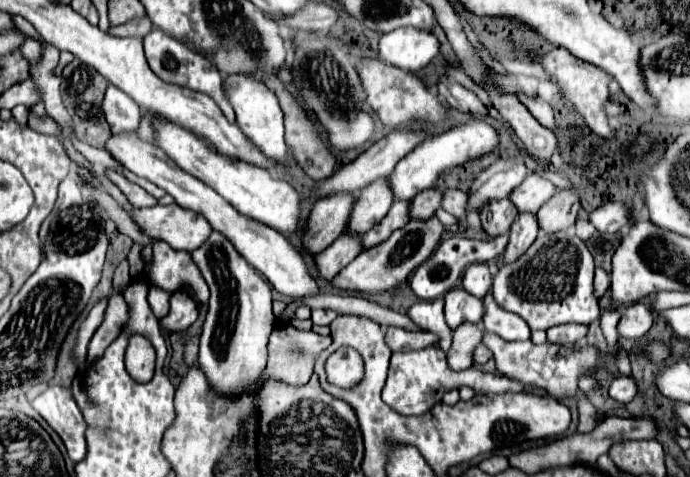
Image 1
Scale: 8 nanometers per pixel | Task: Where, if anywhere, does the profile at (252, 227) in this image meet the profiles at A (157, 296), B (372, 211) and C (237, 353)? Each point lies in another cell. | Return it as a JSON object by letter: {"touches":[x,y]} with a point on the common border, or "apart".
{"A":"apart","B":"apart","C":{"touches":[245,258]}}

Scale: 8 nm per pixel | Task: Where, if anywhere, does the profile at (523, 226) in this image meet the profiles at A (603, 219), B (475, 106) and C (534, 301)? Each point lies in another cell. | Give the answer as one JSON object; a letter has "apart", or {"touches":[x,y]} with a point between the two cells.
{"A":"apart","B":"apart","C":{"touches":[525,251]}}

